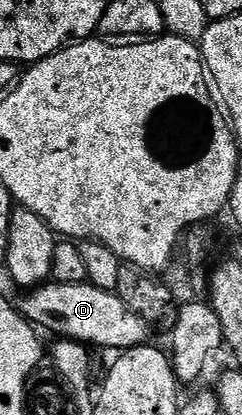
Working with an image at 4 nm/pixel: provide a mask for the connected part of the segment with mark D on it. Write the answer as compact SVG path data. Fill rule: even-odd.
M46 283L30 288L26 292L29 294L22 299L21 305L19 304L19 312L22 313L26 321L34 326L40 327L42 330L44 330L43 328L50 329L51 332L57 333L53 335L61 339L80 341L86 347L98 345L101 349L124 351L126 349L134 349L137 345L146 344L150 340L151 327L143 319L139 319L139 315L135 315L135 311L131 311L131 307L127 307L127 303L123 303L123 299L119 299L116 292L109 290L108 293L107 290L100 289L99 286L93 284Z

